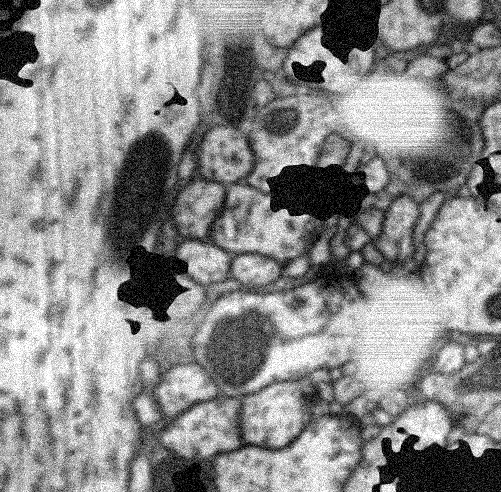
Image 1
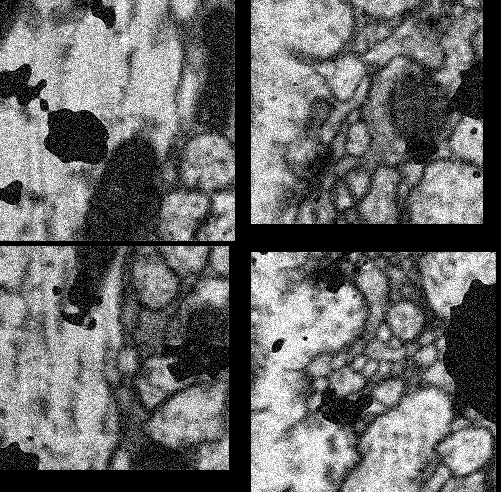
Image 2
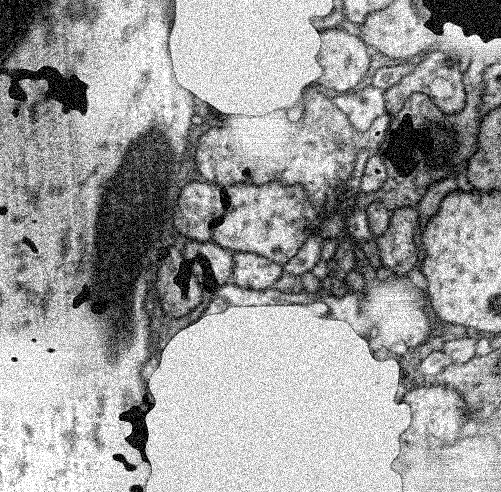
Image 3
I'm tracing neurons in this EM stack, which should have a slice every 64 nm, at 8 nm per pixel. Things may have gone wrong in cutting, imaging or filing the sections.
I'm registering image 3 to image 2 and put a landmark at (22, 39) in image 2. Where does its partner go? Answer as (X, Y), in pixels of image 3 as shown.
(39, 32)

